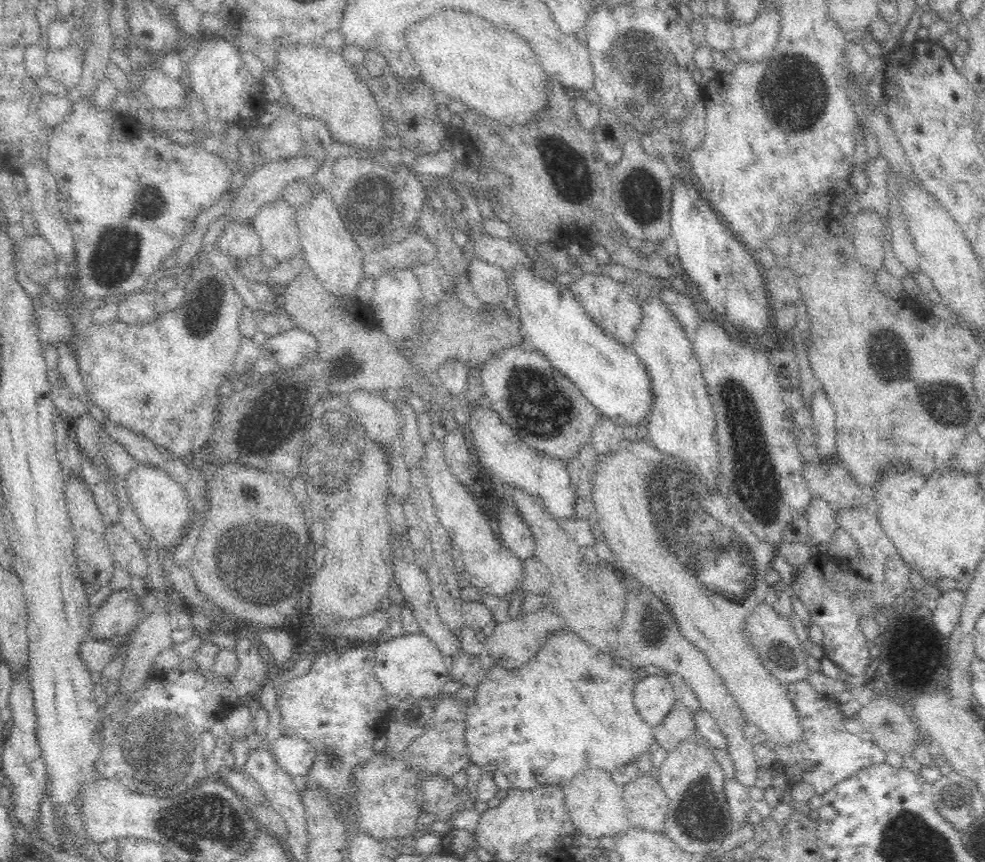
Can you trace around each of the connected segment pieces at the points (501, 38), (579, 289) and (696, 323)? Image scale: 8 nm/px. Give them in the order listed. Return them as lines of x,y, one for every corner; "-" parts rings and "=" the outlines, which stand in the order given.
444,10
436,12
408,28
406,42
410,55
421,70
420,79
431,89
462,100
460,108
466,112
476,112
484,118
494,119
501,124
522,125
536,119
548,102
548,82
546,74
540,68
532,48
514,32
504,32
498,26
482,20
480,16
466,10
=
586,274
574,277
574,279
569,289
591,319
606,335
614,337
614,340
622,343
624,347
630,347
641,323
642,302
638,298
637,286
628,286
610,277
600,276
600,274
=
659,289
659,295
683,326
687,336
693,332
696,334
701,323
701,315
692,299
673,289

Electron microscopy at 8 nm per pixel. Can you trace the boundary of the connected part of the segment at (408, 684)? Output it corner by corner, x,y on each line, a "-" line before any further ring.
413,632
372,646
376,658
374,664
376,681
382,685
386,696
396,696
402,700
402,704
418,699
427,700
434,694
438,694
442,686
450,681
448,662
440,655
432,640
421,632

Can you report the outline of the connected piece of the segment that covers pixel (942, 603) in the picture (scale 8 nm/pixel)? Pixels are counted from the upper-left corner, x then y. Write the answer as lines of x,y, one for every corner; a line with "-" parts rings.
949,591
942,594
942,597
938,600
936,610
932,612
934,628
940,634
950,636
950,632
954,631
954,628
958,625
964,602
965,594
961,591

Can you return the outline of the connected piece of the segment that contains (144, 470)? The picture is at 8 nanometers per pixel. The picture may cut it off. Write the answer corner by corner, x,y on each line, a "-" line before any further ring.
148,464
137,465
124,478
126,497
134,515
140,519
140,526
144,527
146,537
154,546
174,550
176,544
185,535
186,524
192,519
192,509
187,492
180,483
167,472

